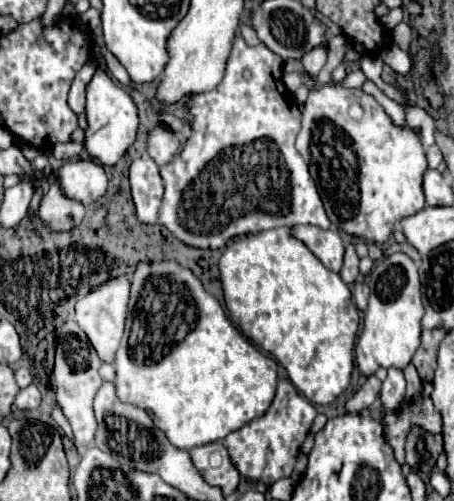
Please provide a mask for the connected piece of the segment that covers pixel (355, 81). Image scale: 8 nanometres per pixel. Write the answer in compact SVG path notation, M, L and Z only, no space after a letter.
M351 71L351 73L347 73L347 77L341 83L333 83L331 81L331 85L341 85L341 87L361 87L363 83L365 83L363 71Z

